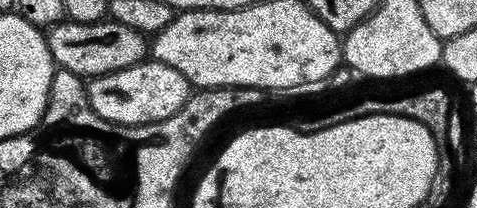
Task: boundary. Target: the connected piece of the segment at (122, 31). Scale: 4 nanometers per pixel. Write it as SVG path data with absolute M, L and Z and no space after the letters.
M108 18L99 22L64 19L48 29L47 39L54 65L71 70L71 74L82 78L111 74L136 64L144 64L151 52L150 41L139 30L131 30L131 26L123 26L123 22Z

